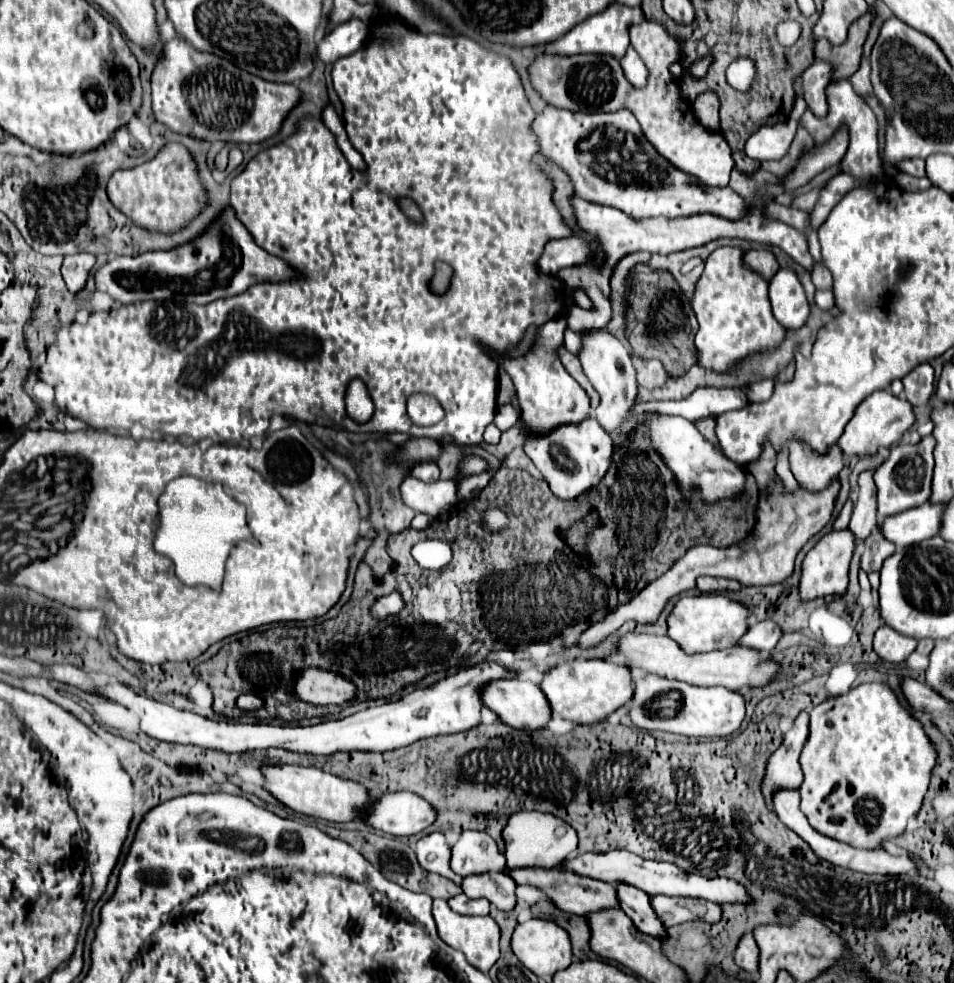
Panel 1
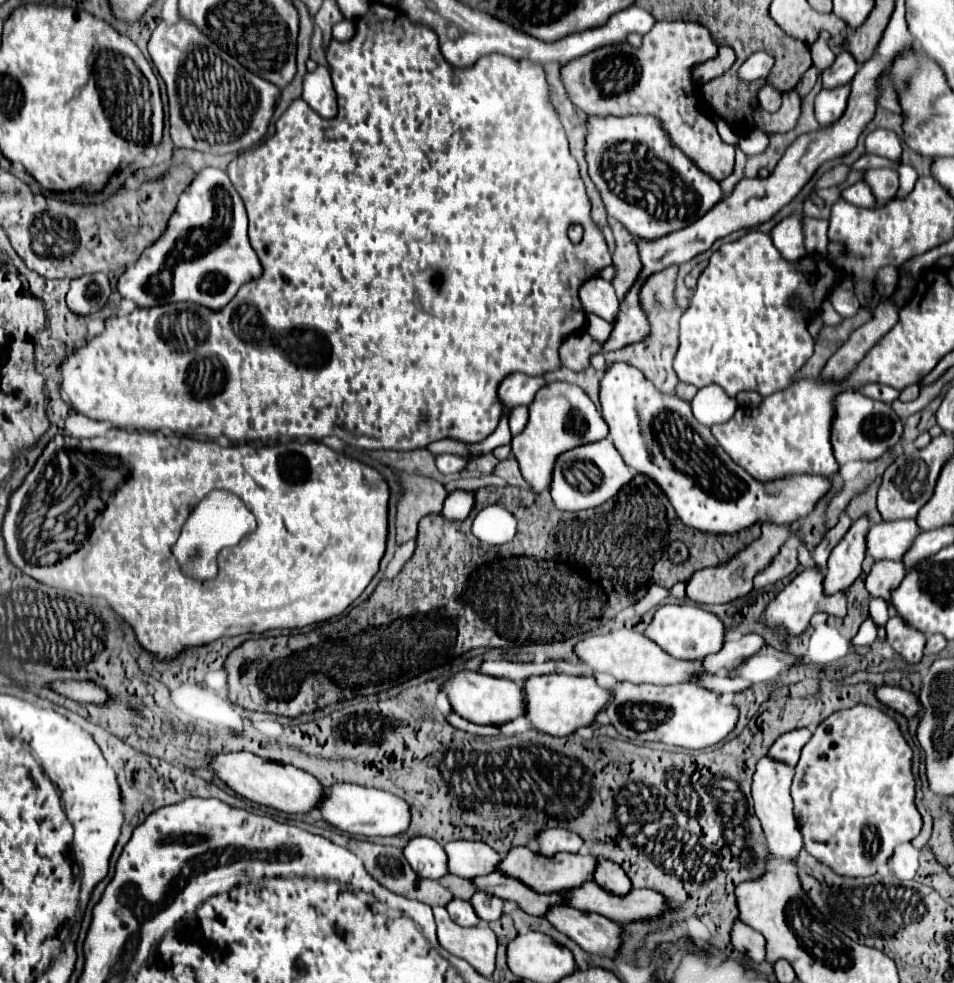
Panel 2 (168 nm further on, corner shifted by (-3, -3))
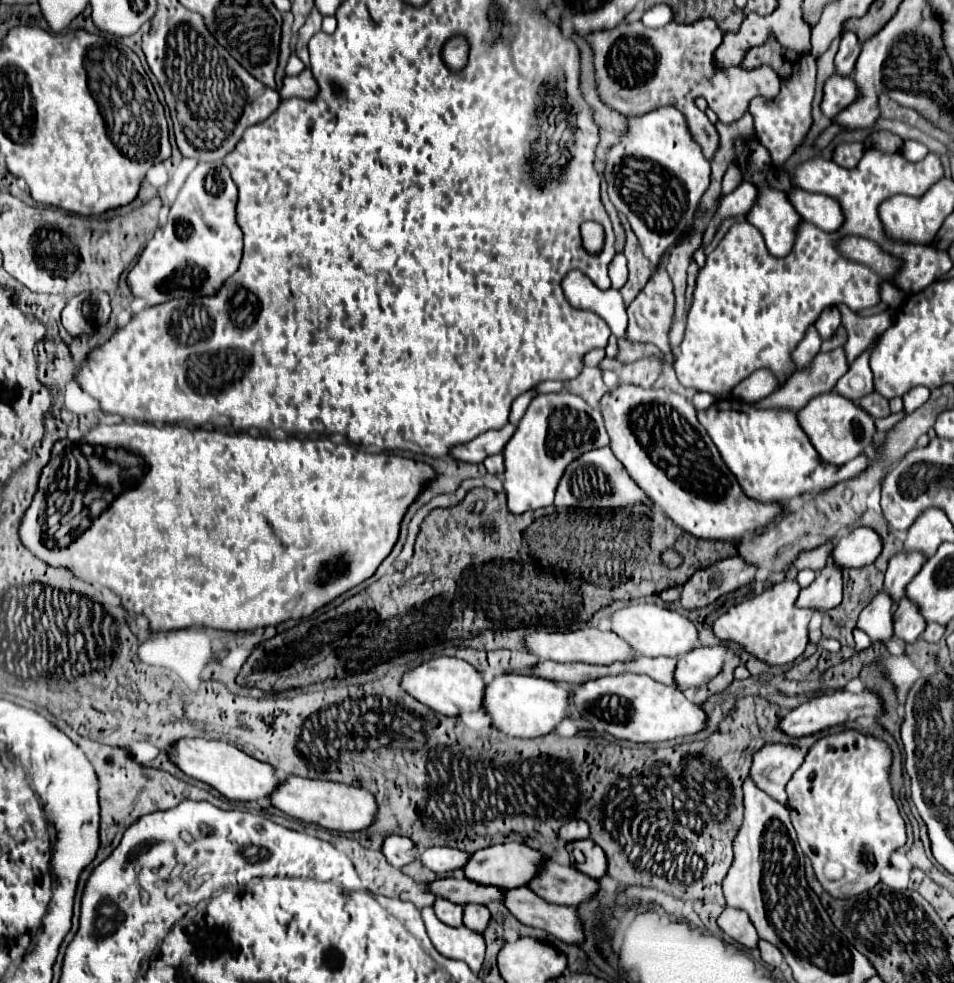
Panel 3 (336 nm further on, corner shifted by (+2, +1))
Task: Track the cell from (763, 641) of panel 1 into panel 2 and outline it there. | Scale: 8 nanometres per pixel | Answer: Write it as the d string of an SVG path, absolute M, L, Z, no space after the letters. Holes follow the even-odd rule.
M747 634L747 636L739 638L739 640L725 642L719 652L709 654L709 656L705 656L701 660L703 670L709 672L709 674L717 674L721 670L733 670L741 662L745 662L749 656L759 652L763 644L765 644L763 638L757 636L757 634Z

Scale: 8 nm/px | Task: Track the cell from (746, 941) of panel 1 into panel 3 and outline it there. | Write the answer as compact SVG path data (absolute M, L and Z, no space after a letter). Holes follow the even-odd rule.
M726 908L718 918L718 926L722 928L722 932L726 932L732 940L740 942L742 946L746 946L750 950L758 948L760 938L746 912L740 912L736 908Z

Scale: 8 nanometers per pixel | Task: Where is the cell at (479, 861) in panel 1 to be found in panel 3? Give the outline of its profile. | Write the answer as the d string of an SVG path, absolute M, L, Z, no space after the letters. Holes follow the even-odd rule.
M434 846L428 848L422 854L422 864L428 866L430 870L438 872L438 874L446 874L446 872L454 872L454 870L462 870L468 860L470 860L470 852L458 850L458 848L448 848L448 846Z

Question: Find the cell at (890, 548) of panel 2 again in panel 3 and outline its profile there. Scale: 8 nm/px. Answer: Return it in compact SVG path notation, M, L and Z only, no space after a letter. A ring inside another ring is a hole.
M858 526L838 540L836 548L832 550L832 558L842 568L860 568L874 562L880 552L882 536L872 528Z

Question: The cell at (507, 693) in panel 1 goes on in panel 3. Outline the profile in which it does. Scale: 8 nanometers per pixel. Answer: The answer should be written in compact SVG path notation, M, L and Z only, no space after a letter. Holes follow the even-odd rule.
M432 658L430 662L424 662L422 666L414 668L402 678L402 686L408 694L412 694L416 700L426 704L428 708L446 714L446 716L458 716L462 712L476 712L484 710L484 692L486 682L480 676L480 672L460 658Z

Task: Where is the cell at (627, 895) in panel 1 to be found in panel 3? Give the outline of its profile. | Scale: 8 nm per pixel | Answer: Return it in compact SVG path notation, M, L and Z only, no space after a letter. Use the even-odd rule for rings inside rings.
M586 838L586 840L580 840L580 842L572 842L572 844L566 844L566 848L568 848L570 854L574 852L574 848L580 848L580 852L586 858L582 864L572 860L576 870L580 870L580 872L584 872L584 874L588 874L590 878L596 878L596 880L600 880L602 876L608 874L608 858L606 858L604 850L600 846L596 846L592 840Z

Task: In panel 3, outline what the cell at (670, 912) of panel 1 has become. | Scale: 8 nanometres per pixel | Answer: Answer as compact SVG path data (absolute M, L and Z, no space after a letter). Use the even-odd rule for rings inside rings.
M548 860L544 874L540 874L540 878L534 878L528 888L540 894L540 898L544 898L546 902L566 906L578 906L586 900L596 898L596 894L600 892L598 880L580 874L580 870L576 870L574 866L560 866L554 860Z

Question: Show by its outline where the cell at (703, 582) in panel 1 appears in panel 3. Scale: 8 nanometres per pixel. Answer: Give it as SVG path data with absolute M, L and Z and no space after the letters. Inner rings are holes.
M736 554L704 570L698 570L682 588L664 590L660 598L664 602L676 602L680 598L680 604L686 610L702 608L712 604L722 594L734 592L750 584L754 580L754 574L756 574L756 564L748 564L740 554Z

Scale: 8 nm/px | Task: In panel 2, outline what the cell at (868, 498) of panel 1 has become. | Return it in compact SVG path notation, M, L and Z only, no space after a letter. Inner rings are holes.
M865 516L859 518L849 528L845 538L833 548L823 580L823 594L831 596L837 592L847 592L861 574L861 562L865 558L865 534L869 526L871 524Z

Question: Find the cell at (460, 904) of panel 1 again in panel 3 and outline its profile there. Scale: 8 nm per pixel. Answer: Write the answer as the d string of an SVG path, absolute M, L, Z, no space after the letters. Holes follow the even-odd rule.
M436 898L434 902L434 910L436 910L436 916L448 924L448 926L462 926L462 906L460 904L454 904L454 902L448 902L446 898Z

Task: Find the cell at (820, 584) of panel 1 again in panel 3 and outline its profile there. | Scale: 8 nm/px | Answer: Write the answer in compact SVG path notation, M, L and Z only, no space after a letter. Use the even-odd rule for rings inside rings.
M784 580L760 596L732 606L724 616L714 622L714 634L720 640L734 640L742 644L748 652L768 664L792 664L808 644L806 626L814 610L796 608L796 598L800 594L800 584L796 580Z

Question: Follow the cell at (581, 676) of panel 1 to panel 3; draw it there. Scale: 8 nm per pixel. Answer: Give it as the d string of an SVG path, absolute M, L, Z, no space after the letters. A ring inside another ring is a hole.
M504 674L488 684L484 710L492 718L494 726L502 732L518 738L538 738L550 734L566 716L570 708L572 688L532 674Z

